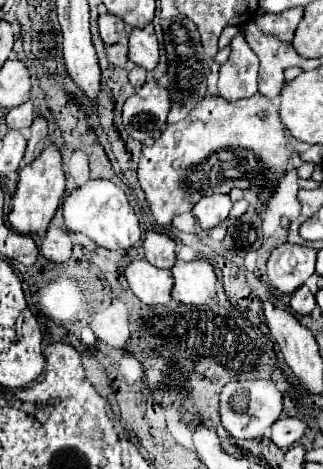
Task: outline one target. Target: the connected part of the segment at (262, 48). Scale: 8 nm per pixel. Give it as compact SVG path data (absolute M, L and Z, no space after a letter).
M252 21L248 27L244 27L244 31L246 31L246 41L260 59L258 93L264 95L266 99L274 99L282 91L284 69L290 65L302 69L304 59L298 57L298 53L290 45L280 45L280 41L272 41L272 37L258 33Z

